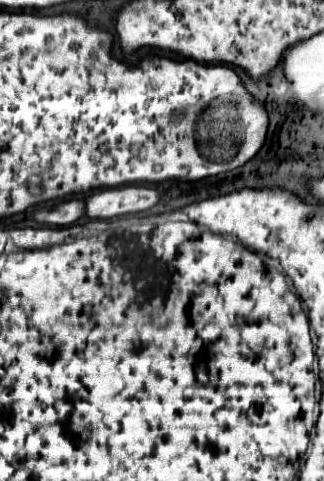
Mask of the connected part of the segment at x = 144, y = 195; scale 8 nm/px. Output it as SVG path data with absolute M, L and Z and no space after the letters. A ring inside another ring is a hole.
M127 184L114 189L102 189L86 197L84 215L88 219L112 219L130 213L140 213L158 203L158 193L152 187Z

